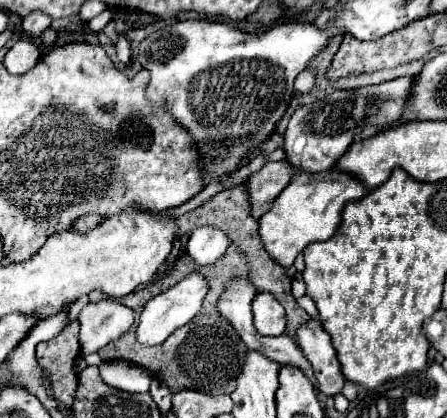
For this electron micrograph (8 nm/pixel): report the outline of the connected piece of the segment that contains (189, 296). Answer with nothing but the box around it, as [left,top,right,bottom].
[138,274,208,346]

